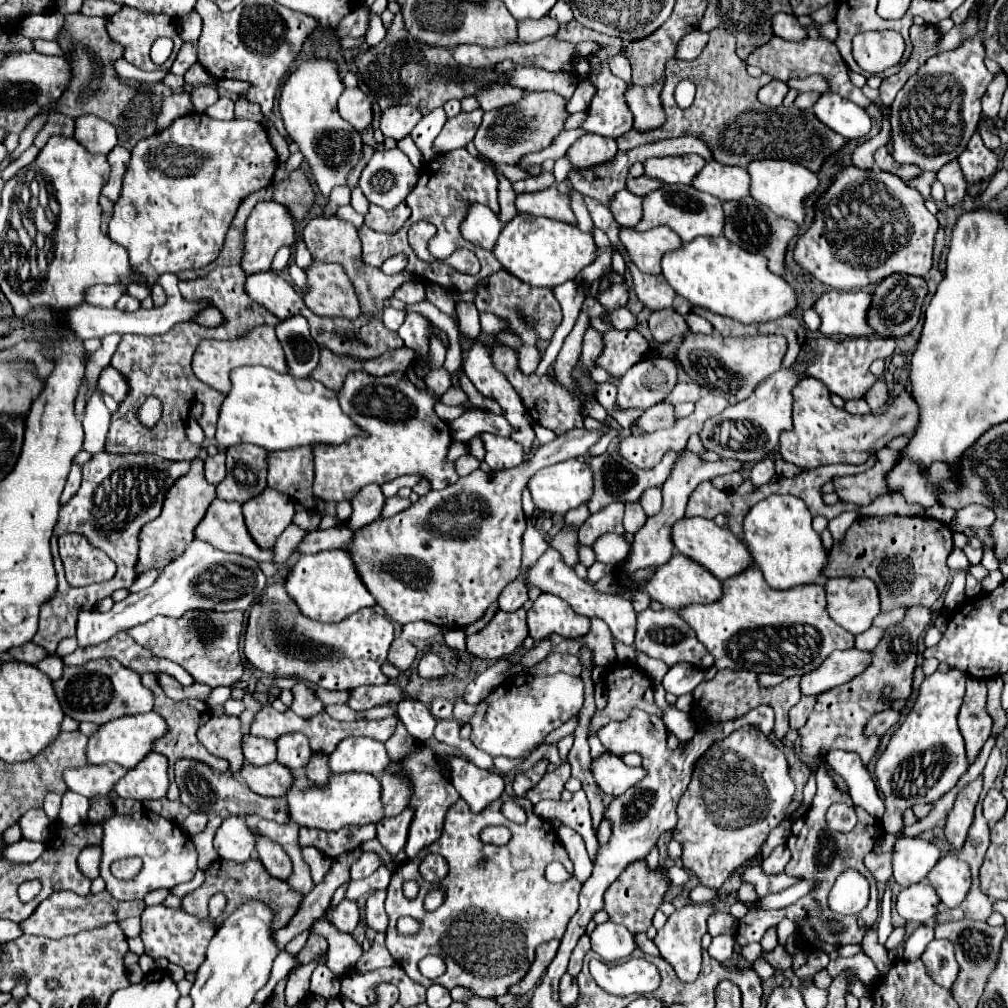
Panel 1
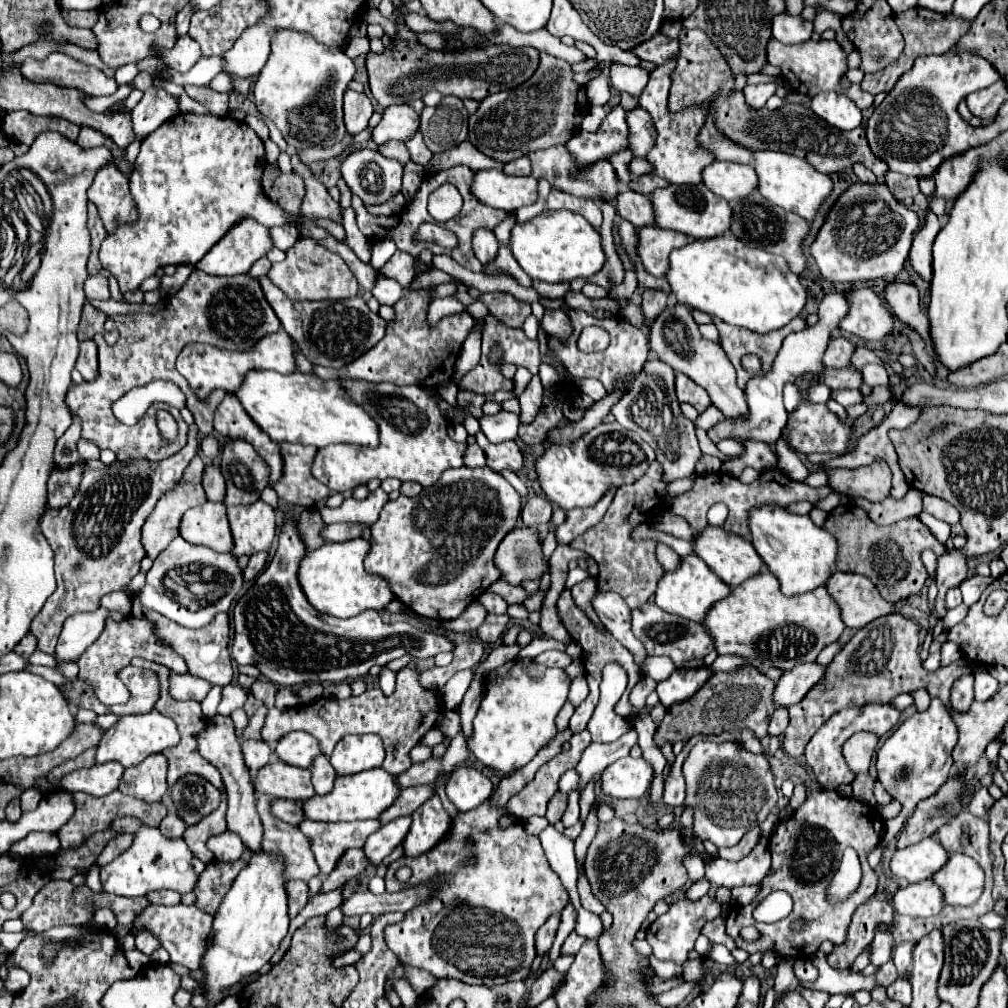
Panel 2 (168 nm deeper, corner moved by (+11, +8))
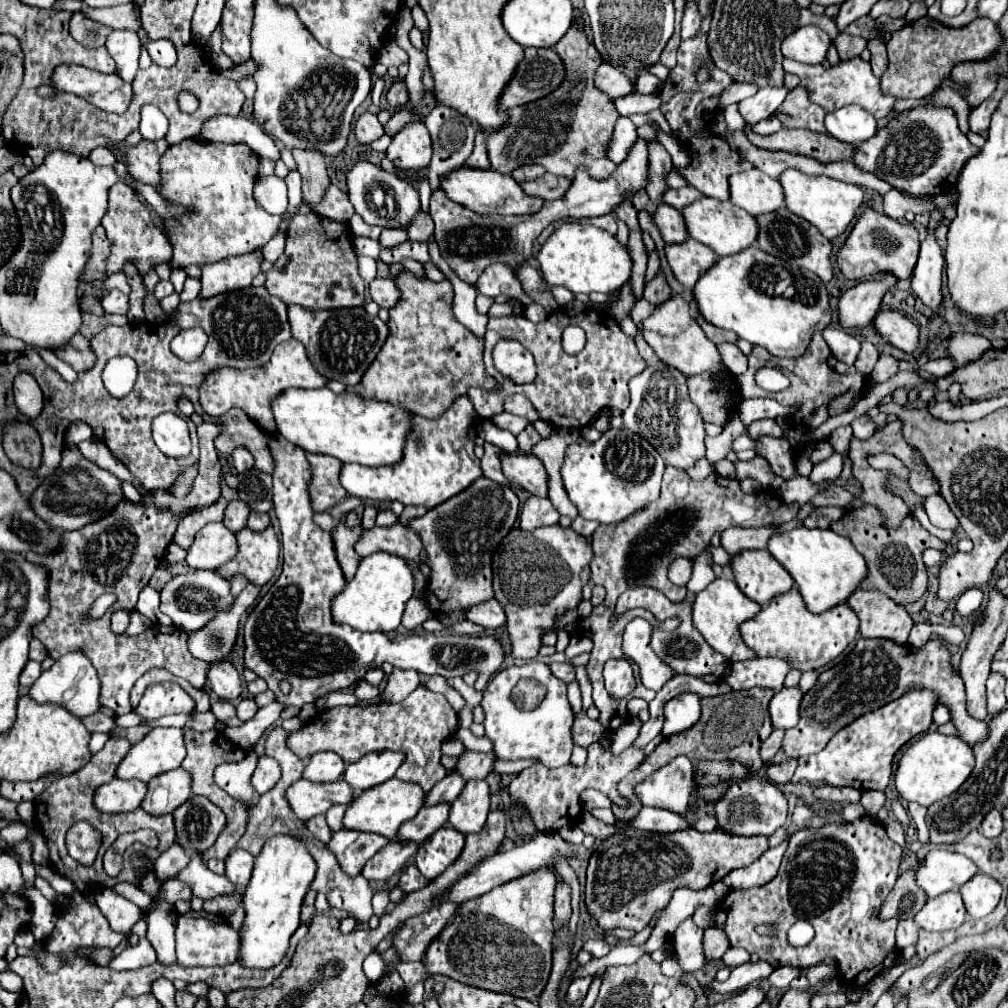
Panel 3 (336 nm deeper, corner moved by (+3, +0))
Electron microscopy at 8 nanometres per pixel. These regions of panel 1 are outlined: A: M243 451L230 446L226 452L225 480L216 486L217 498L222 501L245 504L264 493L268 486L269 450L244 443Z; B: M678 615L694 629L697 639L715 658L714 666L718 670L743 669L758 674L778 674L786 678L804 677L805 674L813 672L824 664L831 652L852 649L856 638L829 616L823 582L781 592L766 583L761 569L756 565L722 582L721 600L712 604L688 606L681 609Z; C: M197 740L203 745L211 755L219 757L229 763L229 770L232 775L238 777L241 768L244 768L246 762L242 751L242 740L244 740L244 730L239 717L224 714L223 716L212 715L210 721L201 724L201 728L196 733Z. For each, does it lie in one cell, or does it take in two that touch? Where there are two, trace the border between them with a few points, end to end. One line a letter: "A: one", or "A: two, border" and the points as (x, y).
A: one
B: one
C: one

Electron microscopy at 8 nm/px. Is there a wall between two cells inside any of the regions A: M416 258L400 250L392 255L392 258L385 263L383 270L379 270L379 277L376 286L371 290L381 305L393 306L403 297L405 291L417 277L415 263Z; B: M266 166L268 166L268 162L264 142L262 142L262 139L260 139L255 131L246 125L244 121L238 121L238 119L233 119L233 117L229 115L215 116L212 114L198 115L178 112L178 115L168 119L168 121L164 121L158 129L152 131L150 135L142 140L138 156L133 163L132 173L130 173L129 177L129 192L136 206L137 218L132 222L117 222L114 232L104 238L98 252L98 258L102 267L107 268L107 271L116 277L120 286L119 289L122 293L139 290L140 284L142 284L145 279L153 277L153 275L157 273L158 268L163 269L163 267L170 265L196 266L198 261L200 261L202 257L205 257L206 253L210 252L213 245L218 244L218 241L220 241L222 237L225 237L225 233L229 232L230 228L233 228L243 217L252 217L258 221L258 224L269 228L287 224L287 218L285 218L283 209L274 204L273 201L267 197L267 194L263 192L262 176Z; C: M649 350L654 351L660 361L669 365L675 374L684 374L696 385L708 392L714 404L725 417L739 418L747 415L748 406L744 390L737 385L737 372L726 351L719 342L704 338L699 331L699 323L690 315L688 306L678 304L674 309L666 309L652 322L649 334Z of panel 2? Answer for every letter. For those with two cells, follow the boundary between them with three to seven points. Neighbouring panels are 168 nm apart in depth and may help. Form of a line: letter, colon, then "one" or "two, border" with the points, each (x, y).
A: two, border (379, 276), (393, 278), (404, 291)
B: one
C: one

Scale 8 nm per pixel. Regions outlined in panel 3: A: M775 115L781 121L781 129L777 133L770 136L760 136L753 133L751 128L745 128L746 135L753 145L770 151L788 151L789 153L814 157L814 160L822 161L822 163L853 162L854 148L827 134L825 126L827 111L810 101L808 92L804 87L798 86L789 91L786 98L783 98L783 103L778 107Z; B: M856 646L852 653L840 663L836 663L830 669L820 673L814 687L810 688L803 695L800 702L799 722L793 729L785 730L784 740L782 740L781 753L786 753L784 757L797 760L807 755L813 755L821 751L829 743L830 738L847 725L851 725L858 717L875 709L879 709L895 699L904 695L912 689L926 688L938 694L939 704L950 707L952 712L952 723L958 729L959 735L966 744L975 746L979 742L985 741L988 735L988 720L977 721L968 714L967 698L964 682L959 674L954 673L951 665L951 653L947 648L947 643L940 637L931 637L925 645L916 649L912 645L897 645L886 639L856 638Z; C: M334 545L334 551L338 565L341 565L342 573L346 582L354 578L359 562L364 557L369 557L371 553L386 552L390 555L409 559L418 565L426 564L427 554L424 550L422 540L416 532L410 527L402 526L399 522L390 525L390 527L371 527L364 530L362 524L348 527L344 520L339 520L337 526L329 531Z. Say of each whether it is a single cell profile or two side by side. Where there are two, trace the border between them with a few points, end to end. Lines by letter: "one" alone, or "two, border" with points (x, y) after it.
A: two, border (781, 128), (799, 128), (826, 134)
B: one
C: two, border (364, 530), (354, 545), (354, 550), (362, 558)

